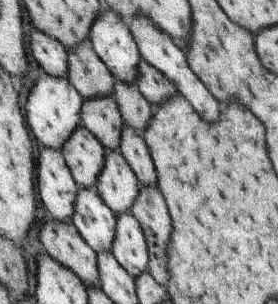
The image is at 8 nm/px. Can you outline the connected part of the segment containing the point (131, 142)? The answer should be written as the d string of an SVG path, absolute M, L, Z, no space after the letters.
M125 123L118 150L136 174L140 186L158 186L155 165L147 143L134 131L133 127L125 125Z

